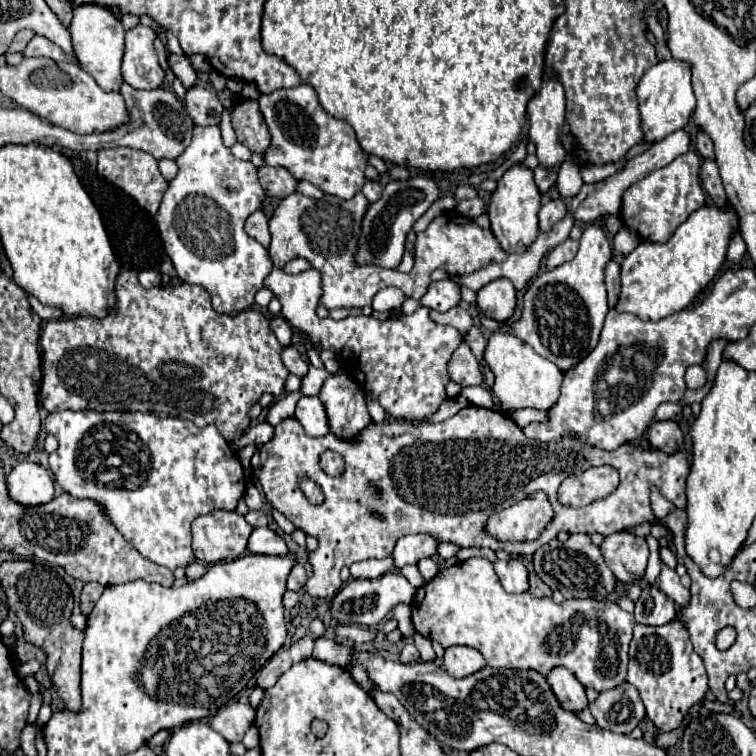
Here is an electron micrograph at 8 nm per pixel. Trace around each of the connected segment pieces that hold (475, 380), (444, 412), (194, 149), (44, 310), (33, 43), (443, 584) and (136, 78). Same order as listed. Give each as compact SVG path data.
M462 342L462 344L454 350L454 354L452 354L450 362L448 362L448 376L450 376L456 384L460 384L462 388L464 388L464 386L482 384L484 378L482 378L478 360L476 360L476 356L472 354L472 350L470 350L470 346L468 346L466 342Z
M464 396L448 398L448 400L440 406L440 410L438 410L434 416L430 416L430 422L442 422L442 420L448 420L450 416L458 414L466 404L468 404L468 402L466 402L466 398L464 398Z
M194 126L190 146L176 158L178 174L168 182L156 218L164 248L174 262L182 282L204 286L212 298L212 308L218 314L238 314L252 306L254 294L262 288L264 276L272 270L268 252L262 244L244 232L246 218L256 212L264 202L264 190L258 182L258 172L252 162L236 160L230 148L224 146L218 126Z
M30 296L28 300L30 300L32 310L34 310L42 320L54 320L54 318L58 318L58 316L62 314L58 308L52 308L52 306L44 306L44 304L40 304L34 296Z
M34 36L34 38L30 40L30 44L28 44L26 50L24 50L24 56L26 56L26 58L46 56L46 58L52 58L54 62L66 60L64 52L60 52L60 48L56 48L56 44L52 44L50 40L44 40L42 36Z
M470 558L452 568L442 570L434 580L418 588L412 602L412 622L416 632L440 642L444 648L454 644L464 644L476 648L492 668L532 668L540 674L548 674L554 666L566 666L584 688L594 688L598 692L612 690L626 682L628 668L628 644L632 640L634 616L624 612L612 600L596 598L570 598L556 604L552 598L536 598L532 594L508 594L498 576L494 574L492 562L484 558Z
M138 24L126 32L122 78L136 90L156 90L162 86L164 72L158 66L154 40L156 32L144 24Z

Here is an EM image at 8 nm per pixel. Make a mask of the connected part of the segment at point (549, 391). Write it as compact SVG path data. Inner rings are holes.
M494 332L488 340L484 360L490 364L492 372L496 374L496 382L492 386L496 398L500 400L502 410L522 410L522 408L536 408L536 410L550 410L558 396L564 374L556 364L548 358L536 354L528 344L508 332Z

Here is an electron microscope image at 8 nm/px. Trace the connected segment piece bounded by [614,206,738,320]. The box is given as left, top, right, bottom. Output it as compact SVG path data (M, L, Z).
M700 208L696 210L666 244L642 242L622 262L620 298L614 306L618 312L630 312L642 320L662 320L672 312L684 310L696 294L706 288L726 260L732 230L738 228L734 210Z

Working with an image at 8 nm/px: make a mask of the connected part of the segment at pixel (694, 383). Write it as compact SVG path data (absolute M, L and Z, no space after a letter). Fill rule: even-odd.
M692 366L688 368L686 372L686 386L690 390L696 390L696 388L702 388L706 382L706 372L702 370L702 366Z

